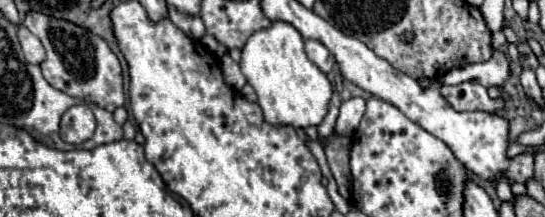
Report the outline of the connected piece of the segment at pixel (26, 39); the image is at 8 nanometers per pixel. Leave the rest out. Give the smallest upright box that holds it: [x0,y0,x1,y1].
[17,25,45,65]

